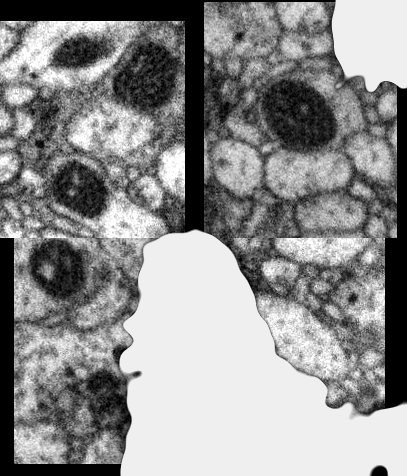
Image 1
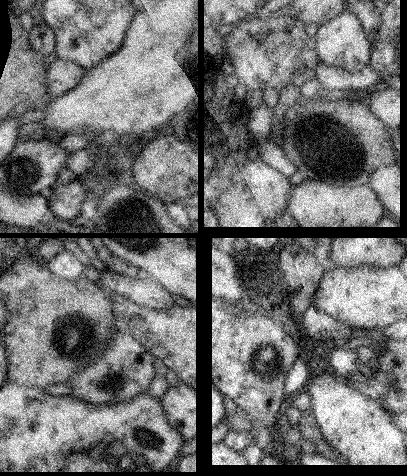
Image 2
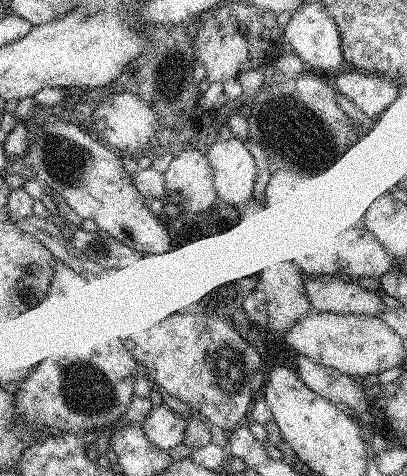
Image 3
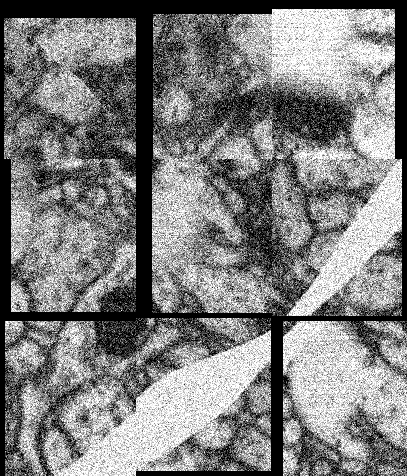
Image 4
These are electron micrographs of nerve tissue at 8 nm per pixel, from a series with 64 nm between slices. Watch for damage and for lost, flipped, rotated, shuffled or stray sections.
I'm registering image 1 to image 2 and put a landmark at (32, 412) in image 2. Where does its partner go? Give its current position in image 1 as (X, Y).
(20, 347)

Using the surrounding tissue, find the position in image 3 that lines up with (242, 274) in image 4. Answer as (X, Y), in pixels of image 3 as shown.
(179, 323)

